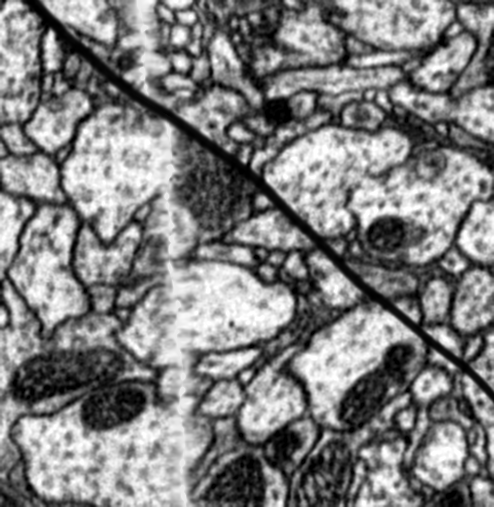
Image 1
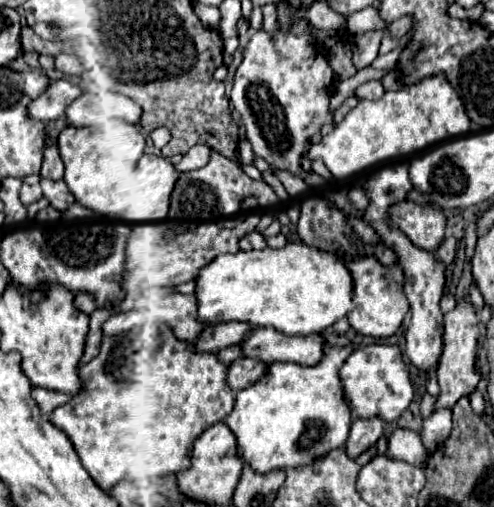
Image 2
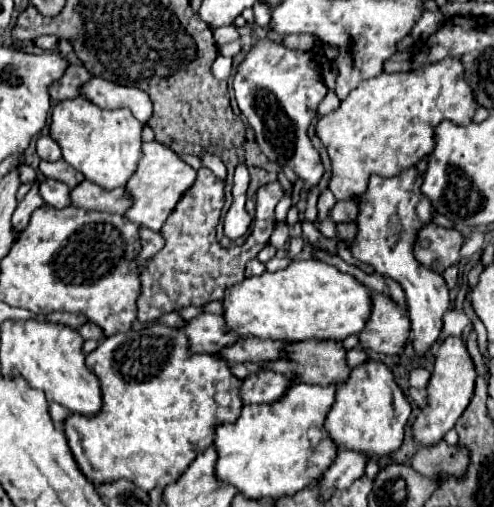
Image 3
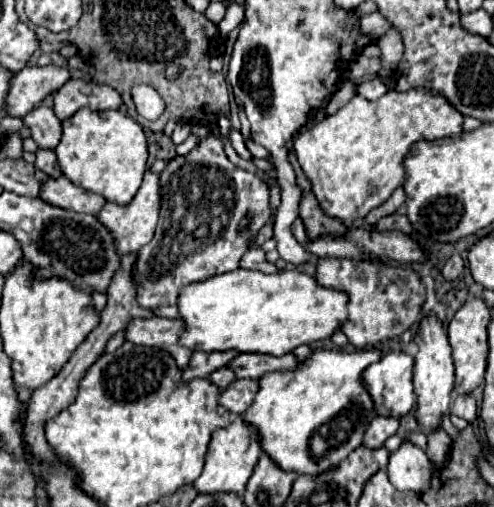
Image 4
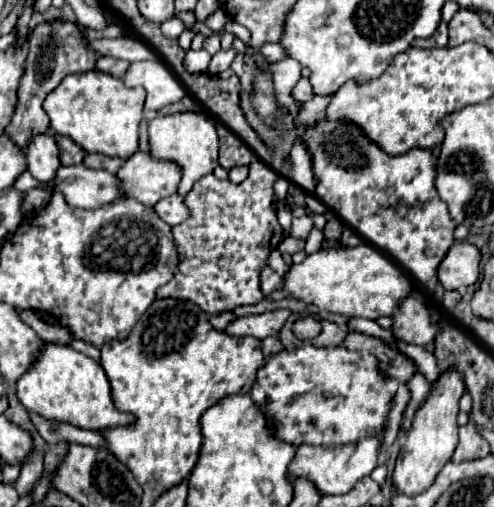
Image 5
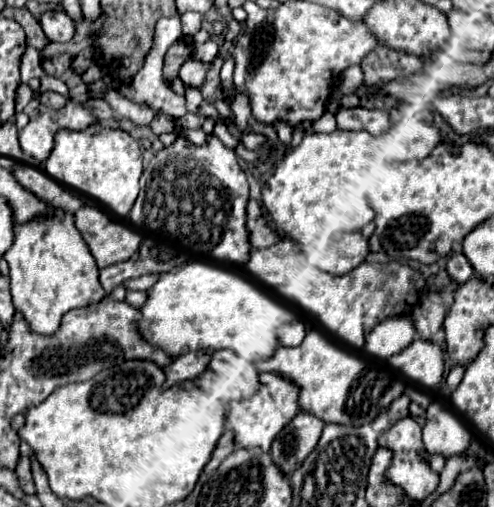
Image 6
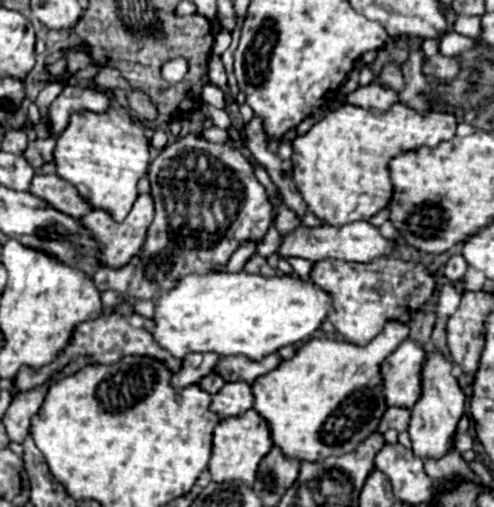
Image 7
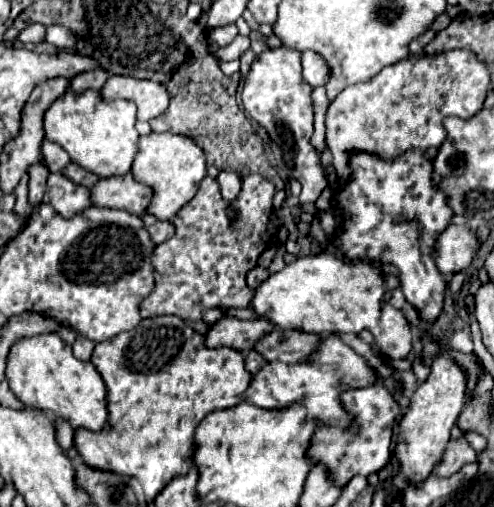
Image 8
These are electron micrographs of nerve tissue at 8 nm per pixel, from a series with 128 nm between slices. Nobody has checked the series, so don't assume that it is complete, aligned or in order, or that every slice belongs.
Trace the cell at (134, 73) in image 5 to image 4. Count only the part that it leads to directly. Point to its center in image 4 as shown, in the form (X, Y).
(79, 93)

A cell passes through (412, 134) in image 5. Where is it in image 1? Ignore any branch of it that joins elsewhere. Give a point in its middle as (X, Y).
(305, 190)

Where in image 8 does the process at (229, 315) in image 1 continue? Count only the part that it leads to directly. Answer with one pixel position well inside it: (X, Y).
(323, 295)

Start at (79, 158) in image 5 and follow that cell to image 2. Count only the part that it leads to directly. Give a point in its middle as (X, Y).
(53, 167)

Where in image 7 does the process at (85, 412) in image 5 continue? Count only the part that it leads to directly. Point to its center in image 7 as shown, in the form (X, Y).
(43, 304)

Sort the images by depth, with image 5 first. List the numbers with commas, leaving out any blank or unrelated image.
5, 8, 3, 2, 4, 7, 6, 1

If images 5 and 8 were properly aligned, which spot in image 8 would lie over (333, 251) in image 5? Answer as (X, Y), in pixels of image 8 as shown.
(325, 261)

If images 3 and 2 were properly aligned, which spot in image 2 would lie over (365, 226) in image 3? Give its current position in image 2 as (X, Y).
(359, 197)

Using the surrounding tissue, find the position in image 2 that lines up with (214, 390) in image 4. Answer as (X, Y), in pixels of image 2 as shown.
(210, 372)

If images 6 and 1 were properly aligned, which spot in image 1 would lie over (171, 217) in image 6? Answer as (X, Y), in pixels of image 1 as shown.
(192, 182)

